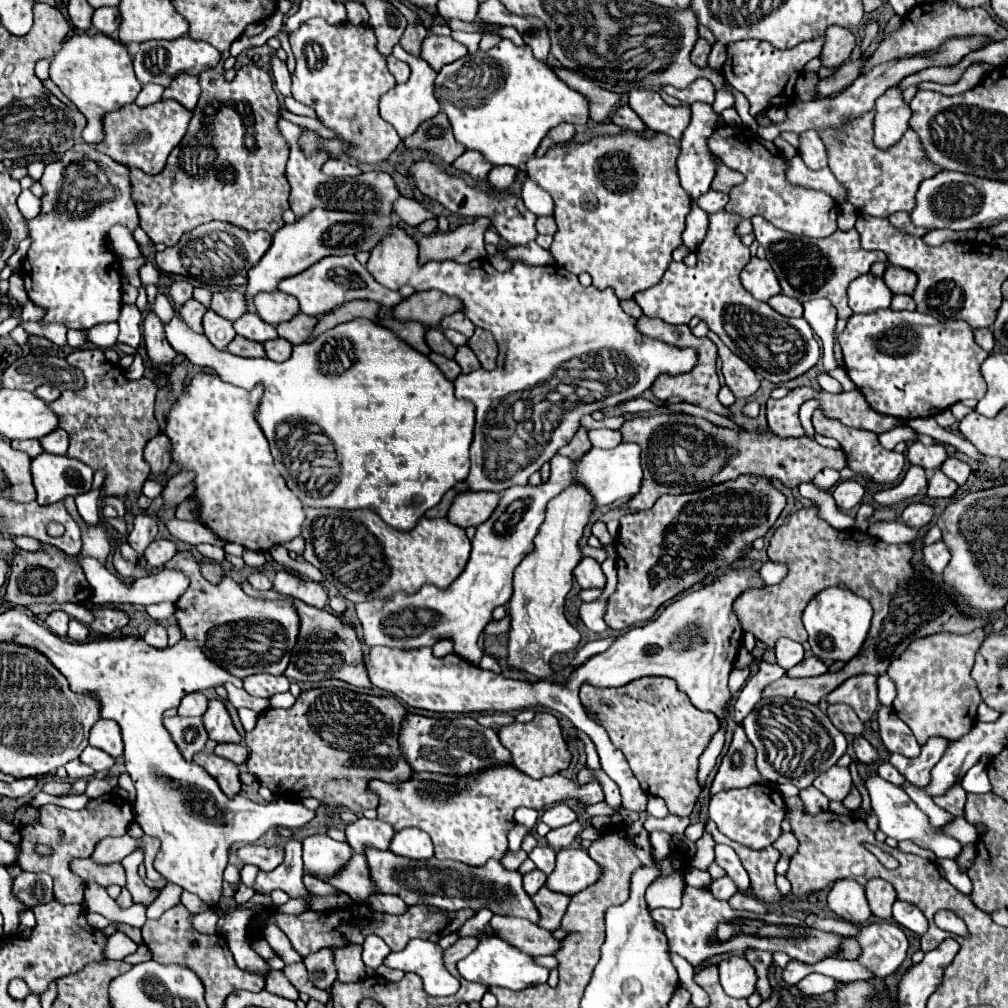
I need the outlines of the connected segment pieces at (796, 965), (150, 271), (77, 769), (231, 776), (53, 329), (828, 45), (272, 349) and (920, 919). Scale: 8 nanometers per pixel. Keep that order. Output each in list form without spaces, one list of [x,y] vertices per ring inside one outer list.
[[[793,959],[793,961],[789,961],[787,963],[787,967],[783,969],[783,981],[787,983],[787,985],[795,985],[795,983],[799,983],[805,975],[809,975],[811,971],[809,971],[809,967],[803,963],[803,961],[797,961],[797,959]]]
[[[149,261],[139,269],[139,275],[141,275],[141,283],[143,285],[157,285],[159,279],[161,279],[161,273]]]
[[[79,759],[67,763],[65,769],[67,769],[67,773],[69,773],[71,779],[87,779],[87,777],[93,777],[93,775],[95,775],[95,771],[93,771],[91,767],[83,765]]]
[[[199,753],[195,755],[193,759],[199,767],[203,767],[221,787],[221,791],[227,795],[227,797],[235,797],[241,793],[241,779],[239,779],[239,767],[223,757],[217,757],[217,755],[209,755],[209,753]]]
[[[21,321],[19,323],[27,333],[35,333],[35,335],[43,335],[47,339],[51,339],[55,345],[67,345],[67,329],[63,325],[41,325],[41,323],[33,323],[33,321]]]
[[[831,25],[825,31],[825,45],[819,59],[823,67],[829,67],[829,69],[839,67],[849,59],[853,47],[855,47],[855,35],[849,29]]]
[[[281,337],[279,339],[273,339],[273,341],[265,341],[265,351],[267,351],[267,357],[273,359],[273,361],[285,361],[291,357],[291,349],[293,345],[289,341],[283,341]]]
[[[899,899],[895,901],[893,919],[901,927],[905,927],[905,929],[909,929],[909,931],[913,931],[917,935],[923,935],[927,931],[927,917],[923,915],[923,911],[919,907],[915,907],[915,905],[907,903],[907,901],[899,901]]]

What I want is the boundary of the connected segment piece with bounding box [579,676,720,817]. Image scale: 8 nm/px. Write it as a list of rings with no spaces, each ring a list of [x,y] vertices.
[[[650,676],[622,687],[583,685],[579,691],[585,715],[603,725],[611,743],[623,751],[633,775],[645,793],[661,797],[671,815],[689,817],[701,793],[697,779],[699,757],[719,727],[719,719],[691,705],[689,697],[677,689],[675,681]]]

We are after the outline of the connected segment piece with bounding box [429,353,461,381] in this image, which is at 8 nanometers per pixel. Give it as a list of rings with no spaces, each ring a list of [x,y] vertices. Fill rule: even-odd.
[[[429,353],[429,359],[431,359],[439,369],[441,369],[441,373],[443,373],[449,381],[453,381],[453,379],[461,373],[459,365],[457,365],[453,359],[447,359],[447,357],[439,355],[439,353]]]

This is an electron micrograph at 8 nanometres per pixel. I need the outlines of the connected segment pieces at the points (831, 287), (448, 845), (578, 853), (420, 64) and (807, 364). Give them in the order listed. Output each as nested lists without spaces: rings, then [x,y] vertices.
[[[755,215],[751,217],[755,239],[761,243],[761,247],[767,253],[767,261],[771,263],[773,271],[777,273],[777,279],[781,283],[781,289],[787,297],[793,297],[797,301],[809,301],[813,297],[825,297],[833,303],[833,307],[839,313],[839,319],[849,319],[853,311],[847,305],[847,287],[853,279],[859,275],[869,273],[869,267],[877,261],[889,263],[887,255],[883,251],[865,251],[859,245],[859,233],[855,229],[851,231],[835,231],[831,237],[825,239],[809,239],[809,237],[797,237],[787,231],[779,231],[763,217]]]
[[[499,765],[499,769],[483,769],[471,777],[447,777],[441,773],[419,773],[396,783],[369,781],[369,791],[377,793],[377,817],[391,823],[395,831],[417,827],[429,833],[437,859],[453,859],[467,865],[485,865],[489,859],[501,859],[507,853],[507,833],[515,827],[513,813],[517,807],[543,809],[547,805],[577,797],[583,805],[603,801],[603,789],[597,781],[583,787],[555,773],[551,777],[533,779],[523,775],[515,765]]]
[[[563,849],[557,853],[555,871],[547,877],[545,887],[557,893],[575,895],[601,877],[601,865],[585,849]]]
[[[395,45],[395,49],[393,49],[391,55],[401,61],[405,61],[405,63],[411,67],[411,77],[409,77],[407,83],[395,85],[391,91],[387,91],[387,93],[379,99],[379,113],[381,113],[381,117],[383,117],[389,125],[395,127],[395,131],[399,133],[399,137],[405,139],[405,137],[413,135],[413,133],[417,131],[417,127],[419,127],[423,121],[427,121],[427,119],[431,119],[431,117],[435,117],[435,115],[439,113],[439,103],[437,103],[437,99],[435,99],[435,95],[433,95],[433,81],[435,81],[437,73],[435,73],[435,71],[431,69],[431,65],[427,65],[423,59],[409,55],[401,45]]]
[[[727,211],[709,215],[707,237],[697,247],[697,265],[687,267],[671,261],[659,285],[635,293],[633,299],[647,317],[659,317],[665,323],[689,323],[691,317],[707,321],[709,329],[717,333],[735,355],[747,361],[759,377],[771,383],[785,383],[809,371],[819,361],[821,349],[813,329],[803,317],[783,317],[743,289],[739,273],[749,263],[751,253],[749,247],[743,247],[739,235],[735,235],[737,223],[739,217]]]

